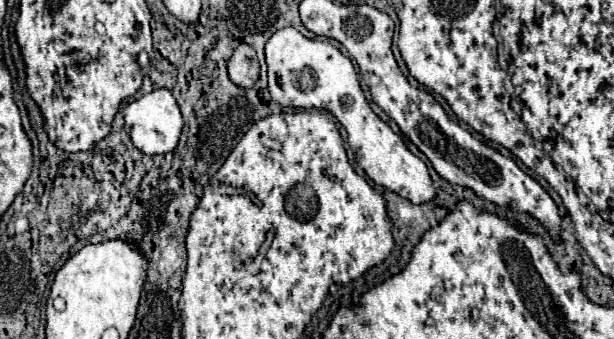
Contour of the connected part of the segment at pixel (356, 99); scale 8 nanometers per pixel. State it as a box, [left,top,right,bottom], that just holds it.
[265,28,435,204]

